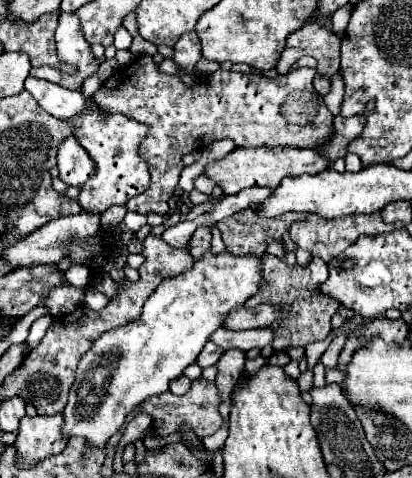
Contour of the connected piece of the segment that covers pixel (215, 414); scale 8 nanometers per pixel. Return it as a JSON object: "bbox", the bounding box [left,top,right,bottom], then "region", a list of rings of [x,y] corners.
{"bbox":[140,377,222,437],"region":[[[204,377],[194,379],[190,389],[178,397],[172,393],[164,393],[156,399],[148,399],[148,403],[140,405],[140,411],[148,413],[152,417],[152,431],[160,437],[168,437],[170,433],[176,433],[182,425],[188,425],[198,437],[206,437],[216,433],[222,427],[222,415],[218,411],[220,405],[220,391],[214,381],[206,381]]]}

